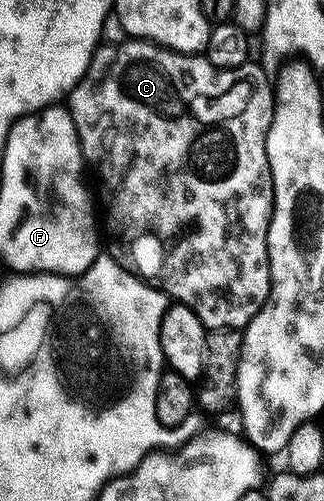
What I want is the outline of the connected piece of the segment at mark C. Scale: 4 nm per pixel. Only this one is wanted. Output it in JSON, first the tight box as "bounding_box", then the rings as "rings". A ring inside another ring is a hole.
{"bounding_box":[69,39,275,329],"rings":[[[128,39],[116,45],[103,43],[96,48],[85,75],[71,89],[69,108],[86,164],[90,168],[92,165],[99,173],[123,173],[119,214],[107,221],[112,243],[127,248],[117,253],[120,263],[154,289],[166,293],[172,302],[188,305],[206,329],[246,329],[253,315],[257,315],[260,307],[267,302],[271,290],[267,232],[271,226],[271,212],[275,210],[275,192],[267,154],[267,136],[275,114],[275,90],[266,68],[258,63],[248,63],[232,69],[218,69],[207,61],[206,56],[178,53],[175,49],[142,39]]]}

